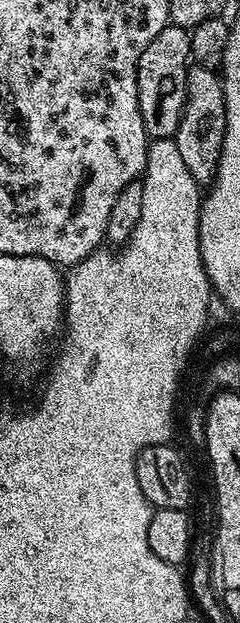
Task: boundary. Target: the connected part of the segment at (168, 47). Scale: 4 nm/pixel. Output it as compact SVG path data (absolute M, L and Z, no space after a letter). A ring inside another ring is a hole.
M173 23L145 46L137 66L137 106L141 110L141 122L145 122L145 130L151 140L170 140L174 137L177 126L181 122L183 107L187 104L187 74L192 67L191 33L186 28L179 28Z

